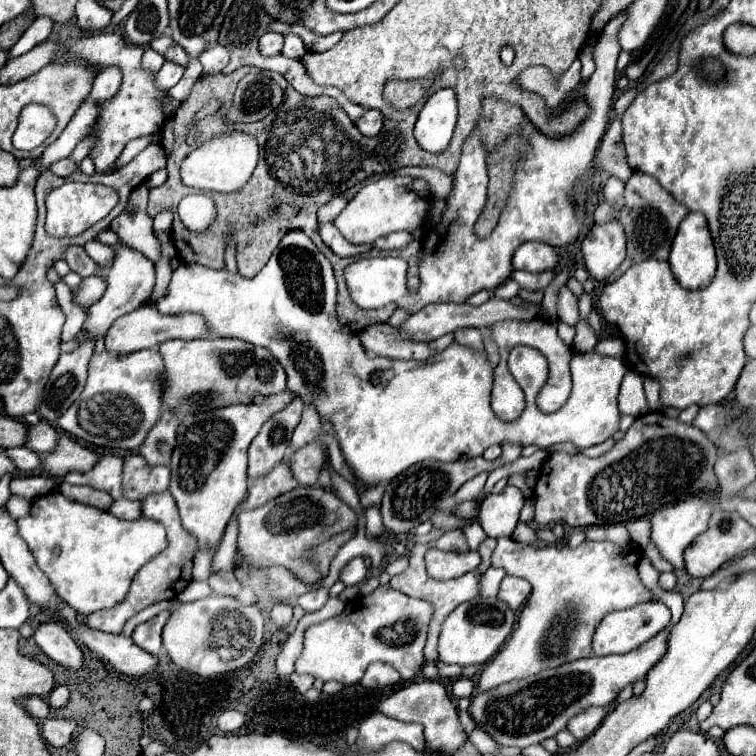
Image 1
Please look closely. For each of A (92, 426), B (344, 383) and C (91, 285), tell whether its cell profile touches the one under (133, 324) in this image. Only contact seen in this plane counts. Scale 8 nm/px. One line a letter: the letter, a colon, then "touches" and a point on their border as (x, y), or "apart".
A: touches (129, 353)
B: touches (184, 314)
C: apart

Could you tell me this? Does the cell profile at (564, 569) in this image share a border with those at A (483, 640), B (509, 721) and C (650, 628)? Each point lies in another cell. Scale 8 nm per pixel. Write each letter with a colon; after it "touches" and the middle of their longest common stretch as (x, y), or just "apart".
A: touches (504, 641)
B: touches (533, 674)
C: touches (614, 611)

